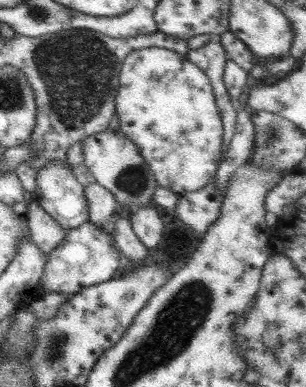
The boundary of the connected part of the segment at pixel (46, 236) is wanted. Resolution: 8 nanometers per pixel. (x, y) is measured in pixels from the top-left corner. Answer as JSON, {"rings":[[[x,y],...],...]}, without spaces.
{"rings":[[[28,199],[28,211],[24,223],[28,227],[30,238],[46,256],[66,239],[67,230],[59,225],[36,201]]]}

